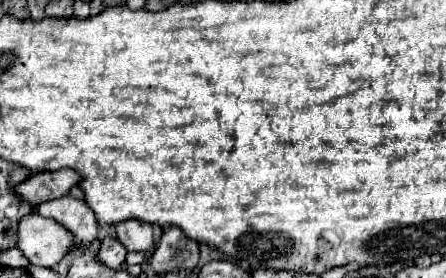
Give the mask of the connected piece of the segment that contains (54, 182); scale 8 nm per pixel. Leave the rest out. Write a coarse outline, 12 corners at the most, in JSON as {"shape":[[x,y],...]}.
{"shape":[[71,168],[33,174],[17,194],[39,206],[65,196],[81,176]]}

